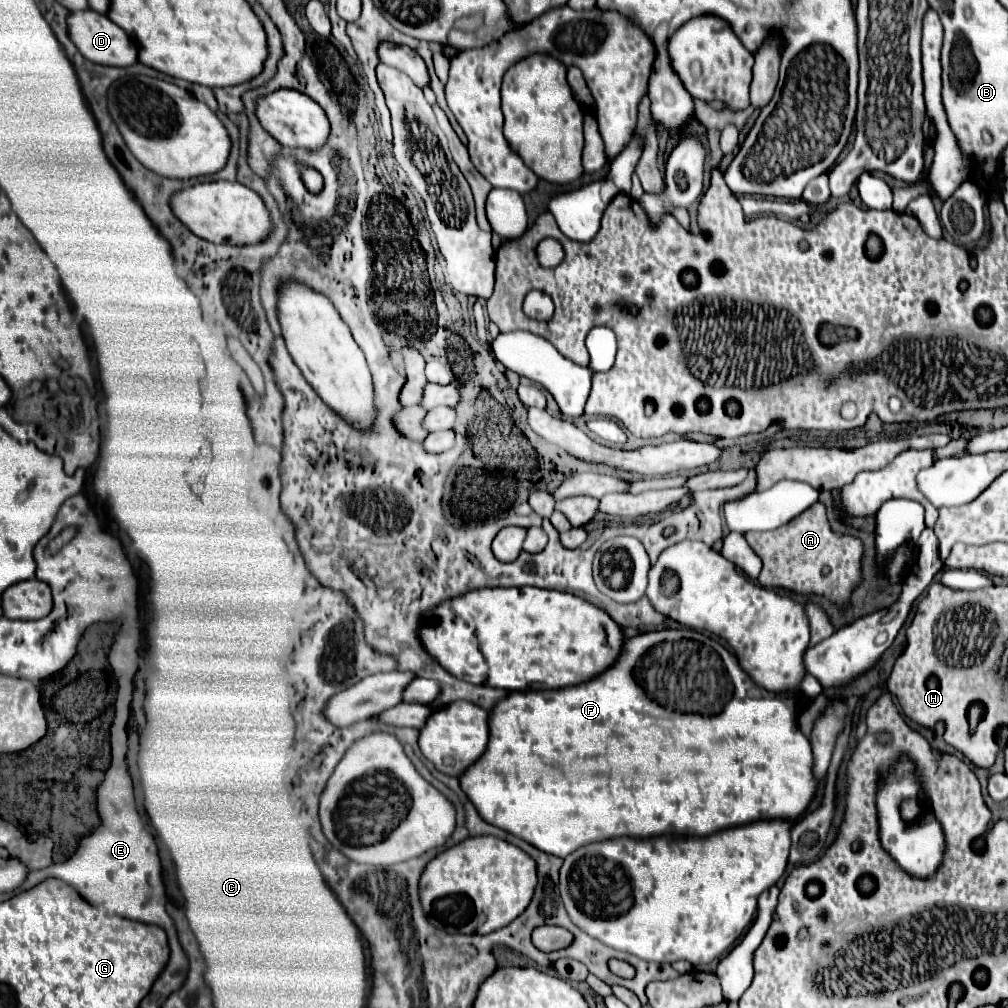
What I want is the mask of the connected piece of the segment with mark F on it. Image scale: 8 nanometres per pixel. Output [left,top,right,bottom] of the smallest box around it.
[460,628,814,858]

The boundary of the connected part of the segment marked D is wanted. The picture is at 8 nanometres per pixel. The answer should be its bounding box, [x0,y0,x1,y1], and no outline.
[66,10,138,66]

